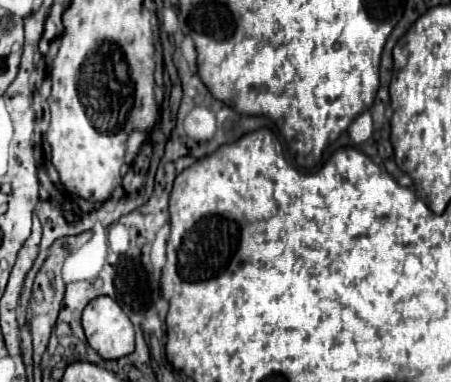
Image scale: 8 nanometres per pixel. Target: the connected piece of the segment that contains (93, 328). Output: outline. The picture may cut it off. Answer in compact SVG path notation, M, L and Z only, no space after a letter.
M98 296L82 312L88 344L104 358L116 360L134 352L134 326L110 296Z

